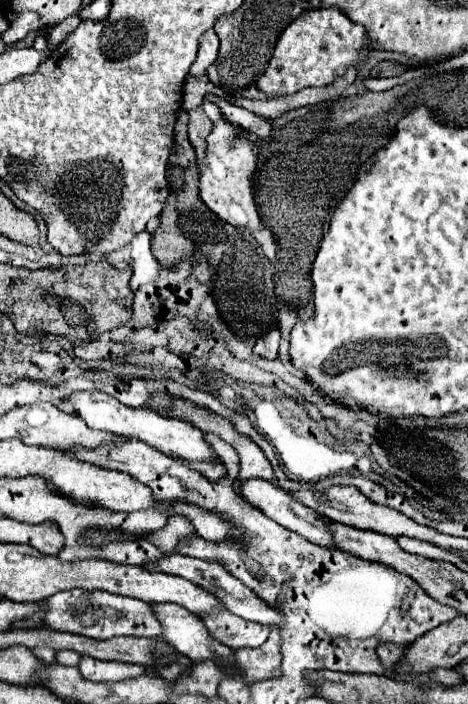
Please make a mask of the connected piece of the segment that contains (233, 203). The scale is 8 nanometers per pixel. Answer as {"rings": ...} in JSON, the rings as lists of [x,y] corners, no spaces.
{"rings":[[[203,103],[205,115],[215,123],[215,129],[209,137],[209,147],[207,147],[207,157],[203,159],[201,167],[201,183],[199,183],[199,193],[203,203],[225,223],[233,227],[245,227],[247,231],[257,231],[257,225],[263,225],[255,199],[253,199],[253,173],[257,169],[257,153],[255,153],[255,141],[247,137],[241,127],[231,125],[223,119],[219,113],[219,107],[215,103]]]}

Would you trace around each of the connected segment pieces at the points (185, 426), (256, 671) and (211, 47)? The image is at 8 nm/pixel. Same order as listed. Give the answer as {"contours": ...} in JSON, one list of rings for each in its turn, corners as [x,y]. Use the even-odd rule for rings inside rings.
{"contours":[[[[81,391],[77,395],[71,395],[69,401],[73,403],[75,411],[83,417],[83,421],[91,429],[111,431],[111,433],[117,433],[123,437],[135,437],[135,439],[145,441],[147,445],[151,445],[167,455],[171,453],[171,455],[183,457],[187,461],[211,461],[213,457],[217,457],[215,449],[203,439],[203,433],[191,423],[161,417],[161,415],[147,411],[147,409],[131,409],[131,407],[115,401],[107,393],[101,393],[101,391]]],[[[271,627],[271,635],[267,643],[257,649],[237,649],[235,663],[239,663],[245,683],[265,681],[273,677],[281,677],[281,649],[279,649],[279,629]]],[[[209,29],[209,31],[203,33],[203,37],[199,39],[199,53],[197,53],[195,63],[191,65],[191,75],[193,75],[193,77],[205,75],[207,67],[215,63],[217,51],[219,51],[219,39],[217,39],[215,31]]]]}

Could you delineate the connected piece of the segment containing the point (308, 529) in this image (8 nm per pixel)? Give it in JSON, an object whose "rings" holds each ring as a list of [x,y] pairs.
{"rings":[[[253,477],[253,479],[245,479],[239,483],[239,497],[247,503],[251,503],[251,507],[259,509],[261,513],[265,513],[269,519],[277,521],[279,525],[283,525],[285,529],[291,529],[299,535],[303,535],[305,539],[309,539],[311,543],[317,543],[317,545],[323,545],[327,549],[333,549],[335,547],[335,541],[333,541],[333,535],[329,531],[329,525],[331,525],[331,519],[329,517],[323,517],[319,515],[317,511],[313,511],[311,507],[299,503],[297,499],[293,499],[287,491],[275,487],[273,483],[269,481],[263,481],[259,477]]]}

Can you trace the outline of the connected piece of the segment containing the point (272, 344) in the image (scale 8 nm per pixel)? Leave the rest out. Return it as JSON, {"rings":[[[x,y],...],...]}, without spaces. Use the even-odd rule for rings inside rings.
{"rings":[[[271,329],[265,337],[257,339],[257,343],[255,343],[255,347],[253,347],[253,353],[259,355],[259,357],[263,357],[263,359],[277,359],[279,339],[281,339],[279,329]]]}

